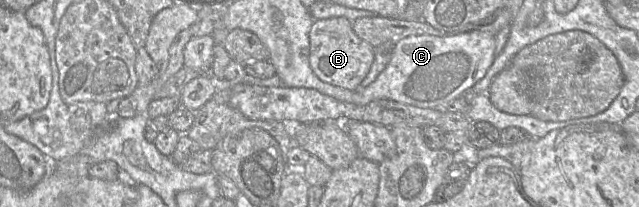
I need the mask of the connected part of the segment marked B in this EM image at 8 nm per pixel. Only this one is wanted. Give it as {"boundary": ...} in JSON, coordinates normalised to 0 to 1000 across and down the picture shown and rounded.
{"boundary":[[[540,82],[491,97],[484,155],[484,304],[490,353],[521,415],[557,435],[581,333],[587,232],[563,188]]]}

